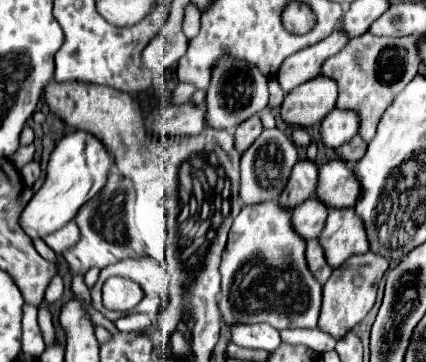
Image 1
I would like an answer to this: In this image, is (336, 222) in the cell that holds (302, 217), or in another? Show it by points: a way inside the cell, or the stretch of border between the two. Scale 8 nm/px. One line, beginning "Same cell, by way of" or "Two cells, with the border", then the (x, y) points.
Two cells, with the border (318, 239), (321, 230), (324, 228), (326, 217), (328, 216), (330, 209)

